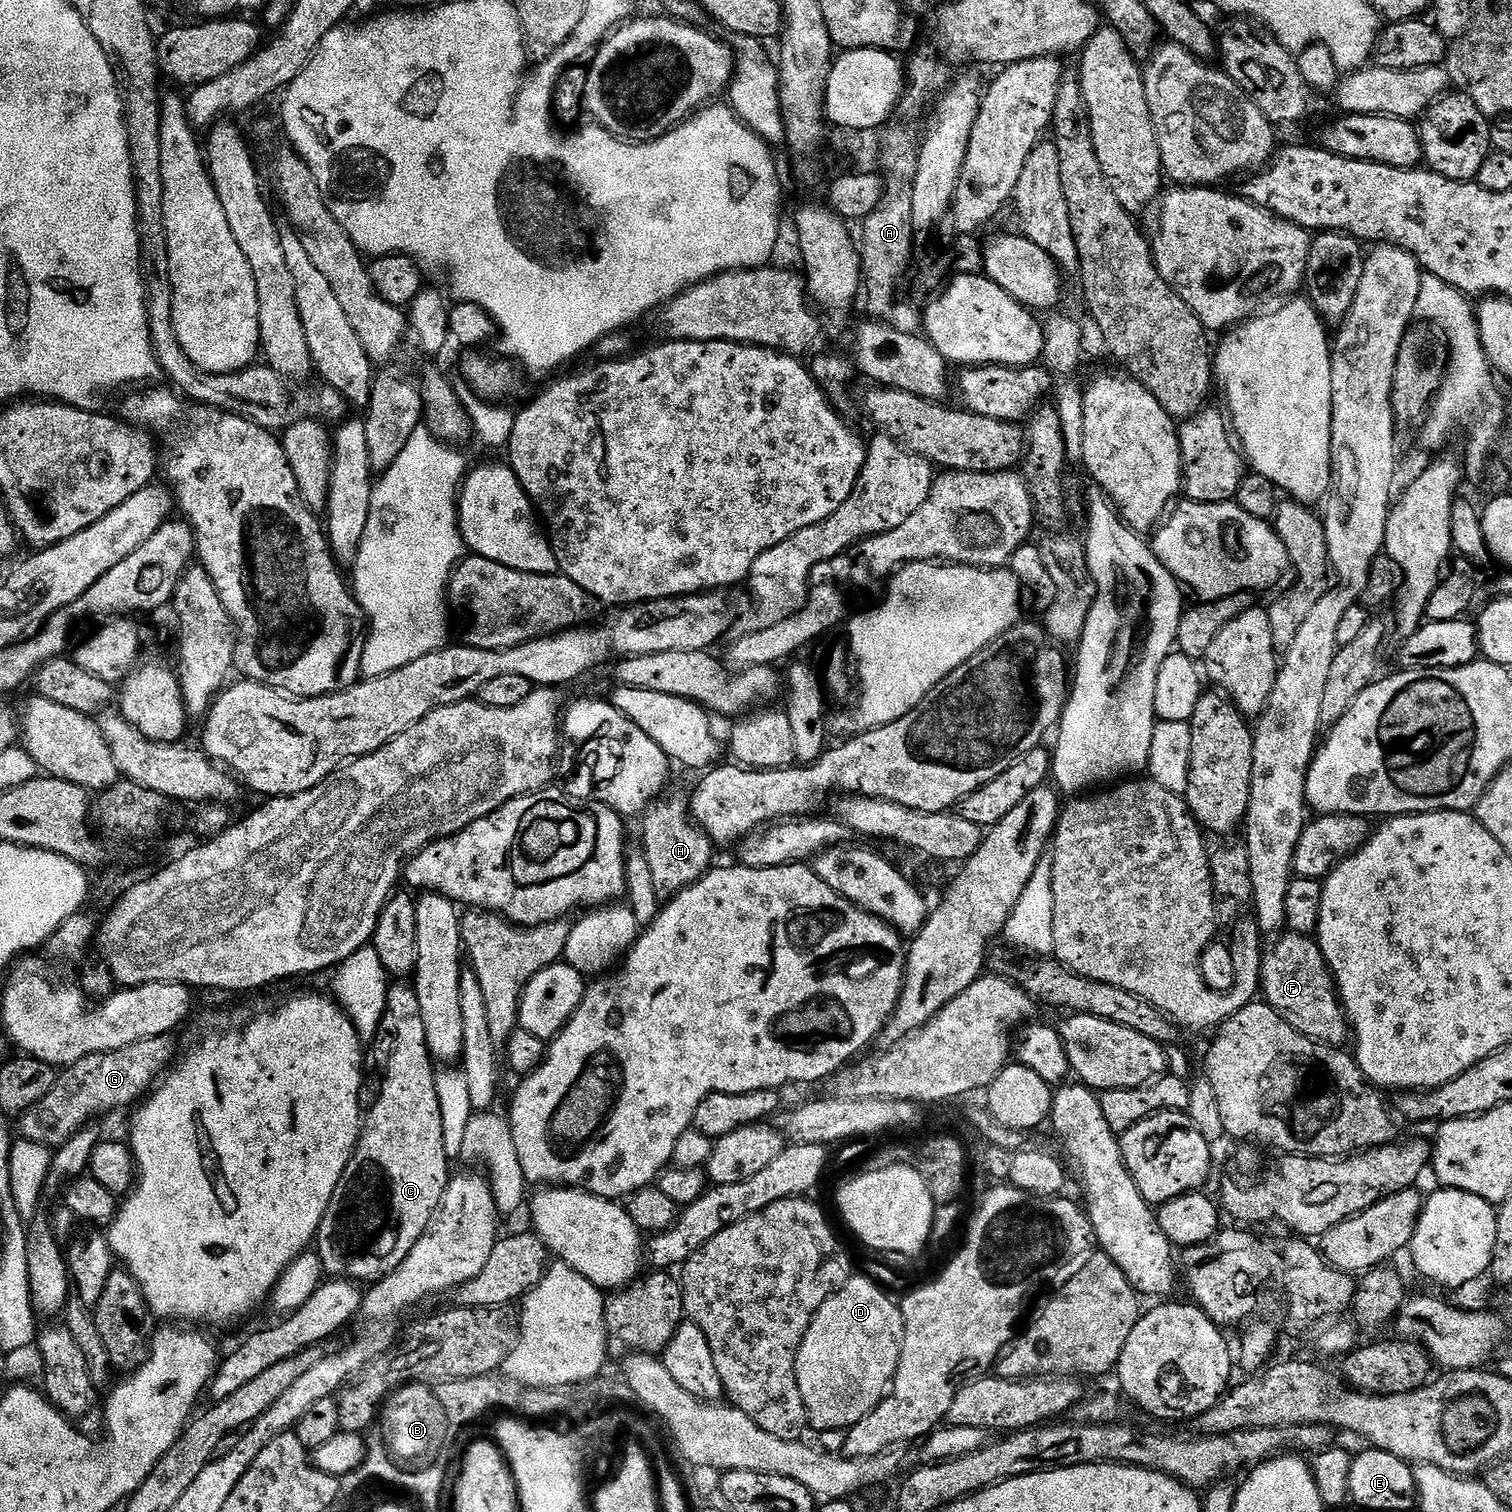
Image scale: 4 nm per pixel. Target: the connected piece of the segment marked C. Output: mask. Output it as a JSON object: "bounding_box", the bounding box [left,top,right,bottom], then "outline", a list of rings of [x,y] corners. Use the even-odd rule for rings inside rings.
{"bounding_box":[314,983,450,1282],"outline":[[[389,983],[379,1035],[392,1036],[384,1048],[384,1081],[380,1084],[380,1097],[363,1117],[360,1140],[338,1182],[314,1241],[320,1264],[329,1277],[357,1282],[382,1280],[399,1267],[428,1231],[450,1179],[450,1159],[443,1145],[442,1109],[436,1089],[438,1068],[426,1042],[422,1006],[418,1006],[418,994],[411,983]]]}

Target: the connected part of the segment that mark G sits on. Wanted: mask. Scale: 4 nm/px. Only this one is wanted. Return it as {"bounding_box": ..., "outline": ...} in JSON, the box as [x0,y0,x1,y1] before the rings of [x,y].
{"bounding_box":[19,1035,178,1150],"outline":[[[171,1035],[146,1038],[142,1042],[122,1046],[122,1050],[95,1052],[67,1065],[57,1075],[54,1090],[19,1117],[19,1139],[57,1150],[89,1122],[100,1118],[98,1116],[103,1112],[112,1112],[115,1108],[131,1109],[137,1102],[143,1101],[157,1081],[173,1067],[178,1051],[172,1039]]]}

